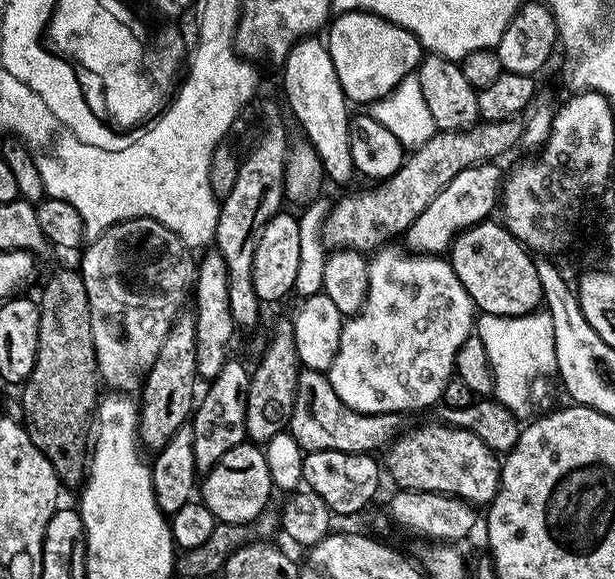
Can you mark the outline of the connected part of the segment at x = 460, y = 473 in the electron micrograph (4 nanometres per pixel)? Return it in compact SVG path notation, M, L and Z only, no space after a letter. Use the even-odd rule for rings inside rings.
M440 421L412 427L402 431L384 452L388 478L390 475L398 488L454 495L474 505L493 502L501 480L501 463L482 439L467 429L450 427Z

